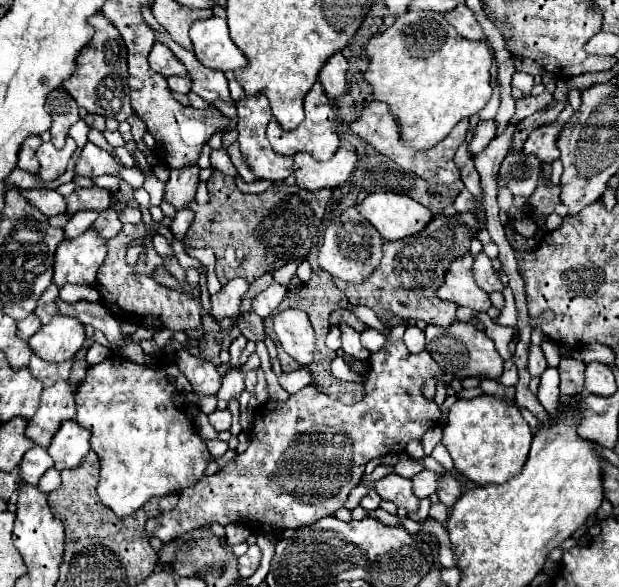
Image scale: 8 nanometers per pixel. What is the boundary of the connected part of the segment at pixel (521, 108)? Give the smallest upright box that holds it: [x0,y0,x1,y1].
[512,90,552,124]

